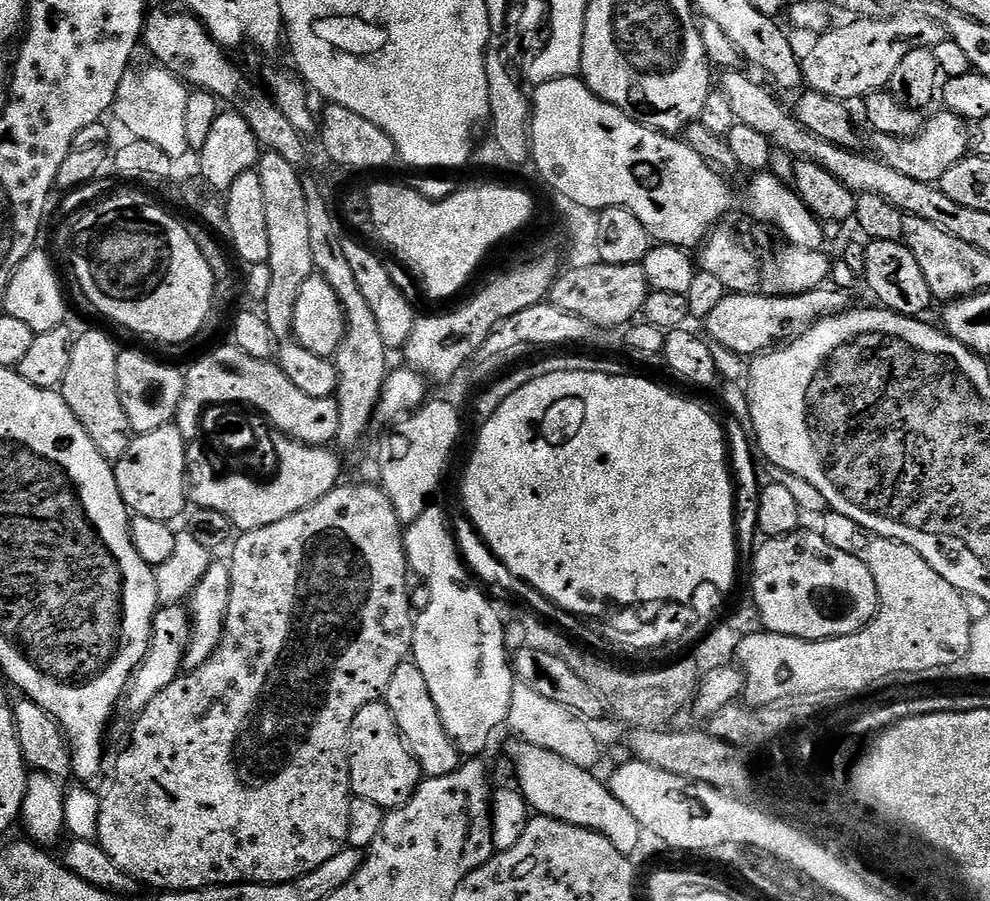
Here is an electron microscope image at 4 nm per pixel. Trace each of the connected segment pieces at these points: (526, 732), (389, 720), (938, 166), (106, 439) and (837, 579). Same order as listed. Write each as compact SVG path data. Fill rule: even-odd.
M513 683L506 721L506 728L512 731L511 735L517 740L525 740L527 744L542 746L542 750L550 750L550 754L558 754L558 758L566 758L566 762L574 762L574 766L592 770L597 767L592 760L592 747L598 740L583 723L587 724L566 706L558 706L558 702L550 702L550 698L534 694L530 686Z
M383 702L362 706L362 710L354 714L348 728L346 767L351 791L385 810L405 804L422 779L418 762L409 754L394 718Z
M947 110L939 111L932 117L929 115L919 132L907 138L872 132L870 138L872 138L873 149L871 148L871 151L883 160L886 166L898 170L898 174L906 174L906 178L914 178L914 182L935 185L940 176L950 166L954 166L954 162L958 162L970 152L970 132L965 121Z
M92 328L75 337L70 350L70 364L58 389L66 406L74 410L74 418L82 424L86 434L94 442L96 449L110 462L114 462L126 450L130 439L130 429L126 410L118 390L116 377L116 357L118 347L104 332Z
M804 531L765 539L765 544L752 556L752 604L760 615L759 627L799 640L829 640L859 632L875 616L878 607L876 583L870 570L854 554L830 546L819 531Z

